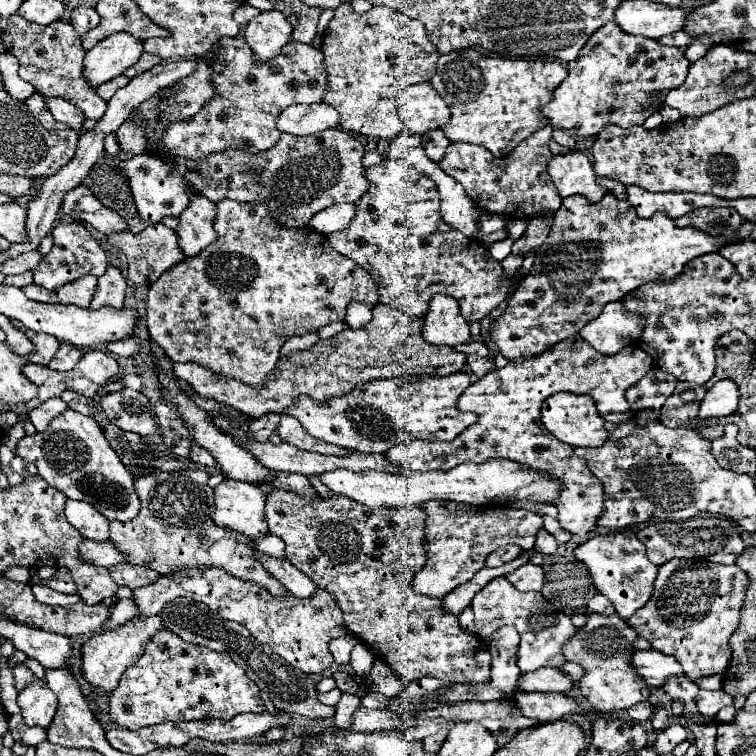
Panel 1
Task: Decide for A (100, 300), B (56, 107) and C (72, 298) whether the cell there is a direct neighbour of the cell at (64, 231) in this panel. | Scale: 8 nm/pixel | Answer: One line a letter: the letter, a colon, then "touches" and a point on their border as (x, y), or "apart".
A: touches (104, 272)
B: apart
C: touches (77, 278)

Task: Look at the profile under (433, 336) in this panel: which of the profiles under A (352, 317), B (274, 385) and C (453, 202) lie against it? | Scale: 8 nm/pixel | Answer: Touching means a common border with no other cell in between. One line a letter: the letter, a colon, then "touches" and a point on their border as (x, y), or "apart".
A: apart
B: touches (432, 344)
C: apart

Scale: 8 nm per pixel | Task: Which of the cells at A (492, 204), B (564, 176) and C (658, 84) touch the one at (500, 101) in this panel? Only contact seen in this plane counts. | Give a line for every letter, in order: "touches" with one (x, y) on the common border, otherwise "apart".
A: touches (493, 154)
B: apart
C: touches (552, 96)

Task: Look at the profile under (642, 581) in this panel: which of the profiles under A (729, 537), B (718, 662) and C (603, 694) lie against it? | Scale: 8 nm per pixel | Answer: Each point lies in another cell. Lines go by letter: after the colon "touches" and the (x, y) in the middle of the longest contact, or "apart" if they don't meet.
A: touches (645, 550)
B: touches (648, 600)
C: touches (620, 616)

